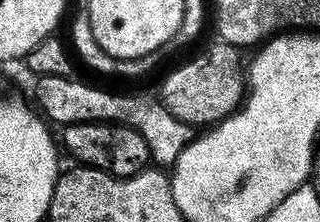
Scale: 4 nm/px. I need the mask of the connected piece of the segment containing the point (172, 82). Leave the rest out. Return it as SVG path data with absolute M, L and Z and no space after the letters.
M214 40L207 50L202 50L191 62L178 66L162 82L160 99L180 121L201 127L201 122L217 124L229 118L241 107L248 94L248 74L242 71L243 51L237 46Z

